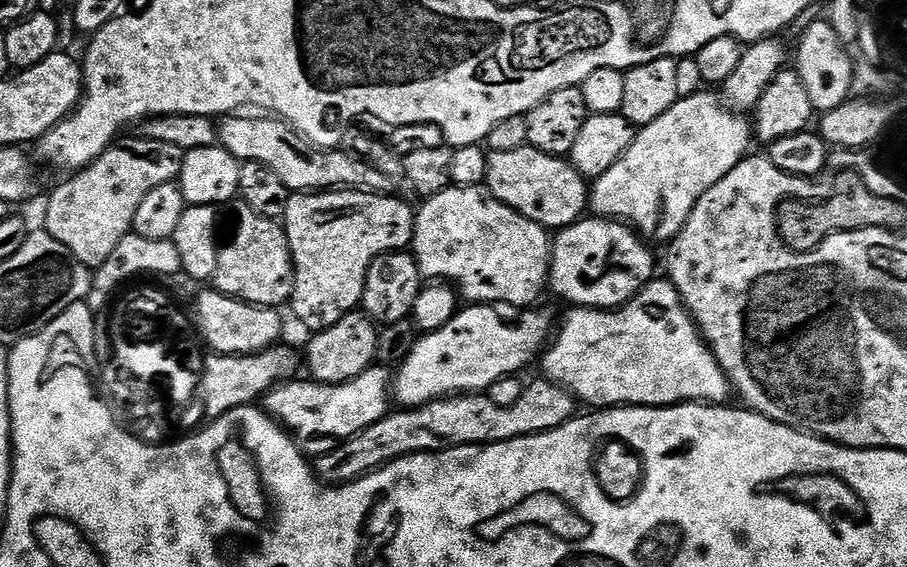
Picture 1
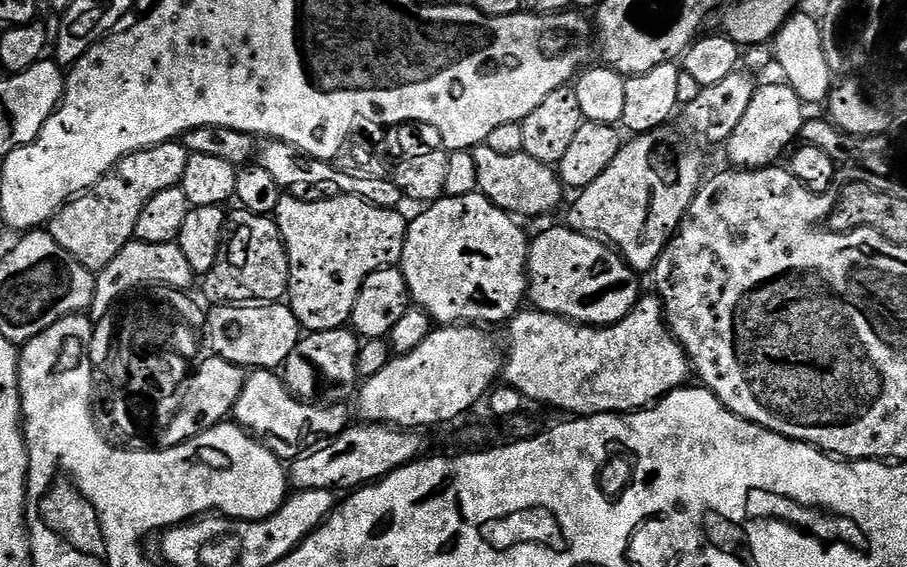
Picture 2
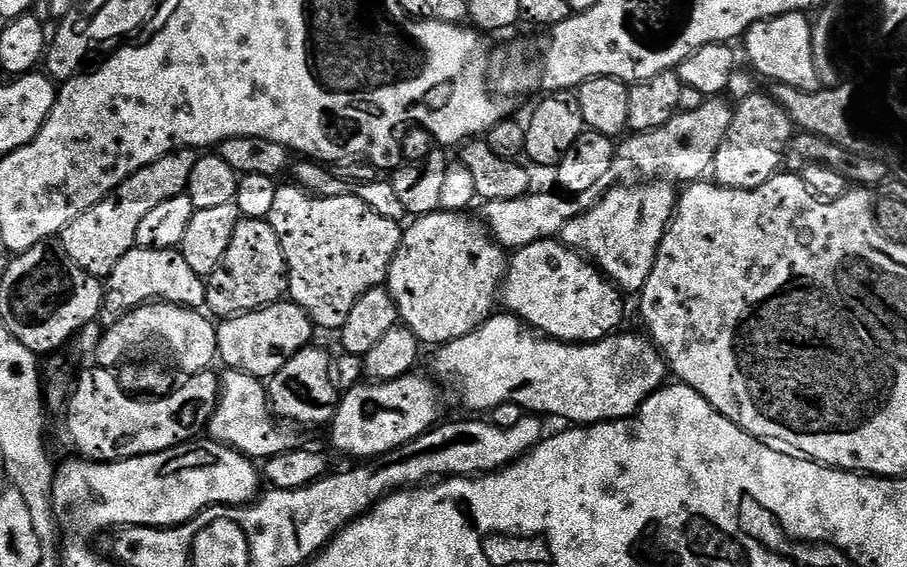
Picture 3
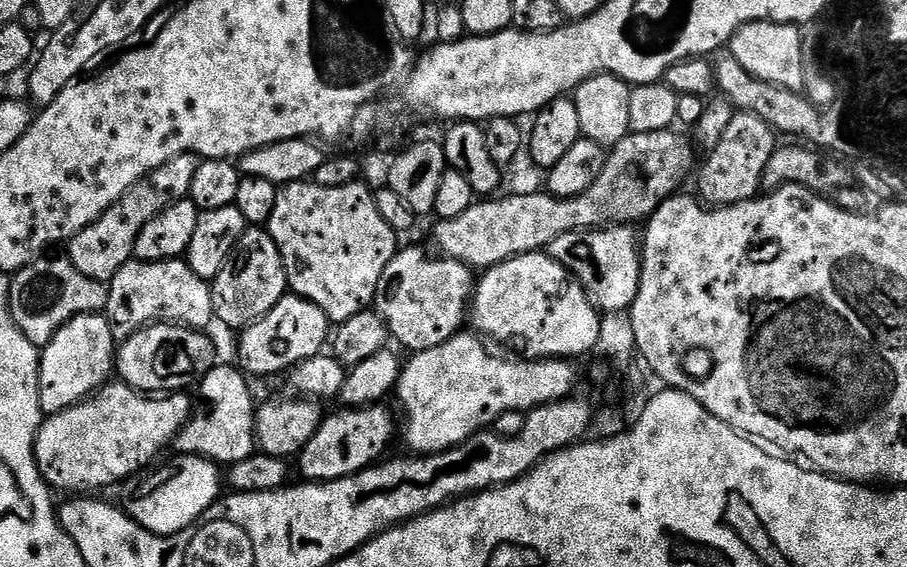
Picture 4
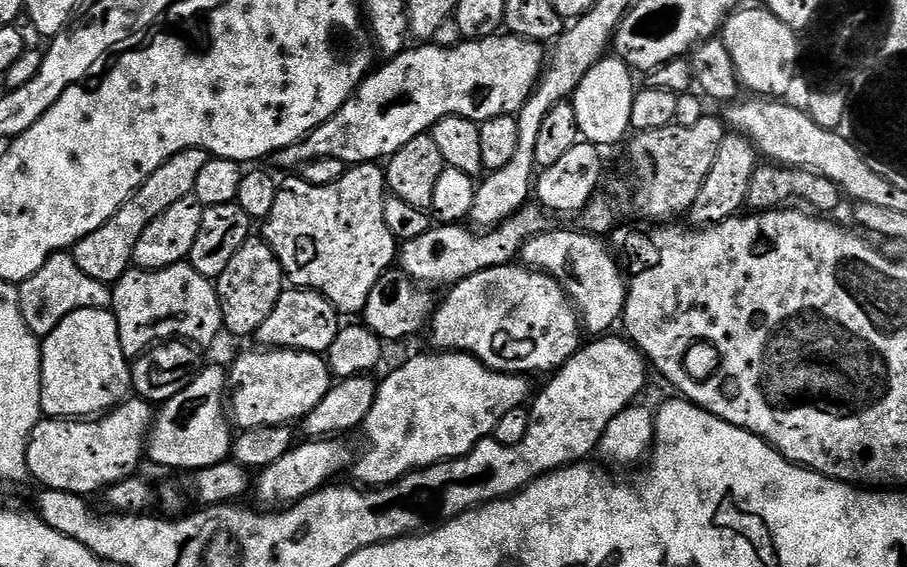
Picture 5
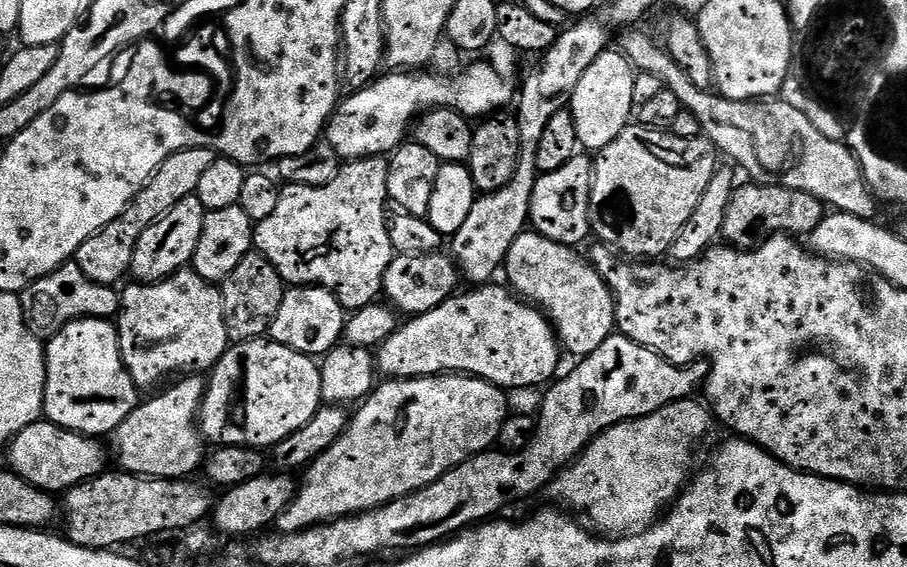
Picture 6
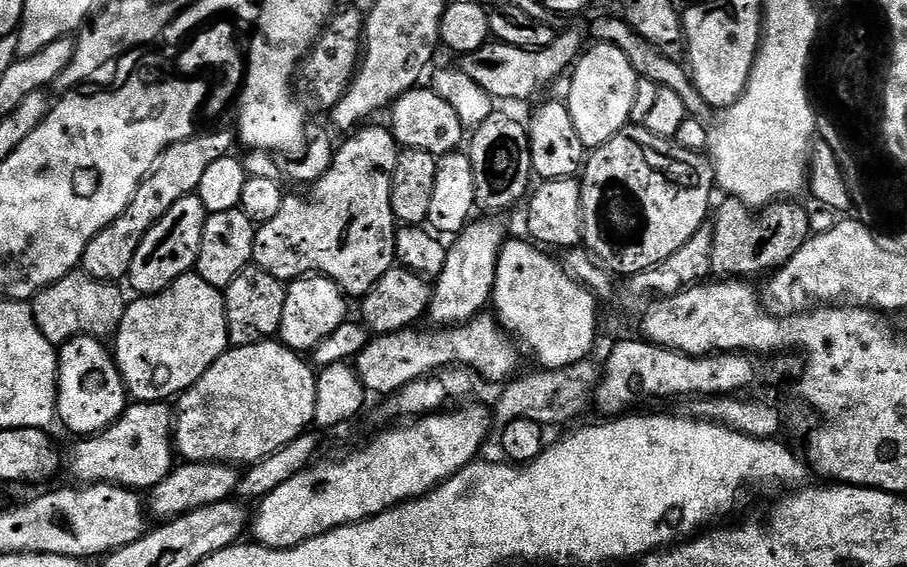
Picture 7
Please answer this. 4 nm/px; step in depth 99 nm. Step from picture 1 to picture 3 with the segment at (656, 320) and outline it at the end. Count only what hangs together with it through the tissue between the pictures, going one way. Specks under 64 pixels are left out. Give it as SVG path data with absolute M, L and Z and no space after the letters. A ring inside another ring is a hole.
M493 314L489 316L486 323L482 326L478 326L470 334L466 334L457 340L452 340L449 344L441 344L433 351L436 353L432 356L433 373L431 372L431 375L435 377L437 381L445 380L446 383L452 384L453 390L460 395L461 402L472 411L469 413L488 414L491 413L494 406L502 406L502 402L514 402L518 406L522 406L525 413L539 414L544 418L547 418L547 416L557 416L560 420L568 420L564 422L572 426L603 424L606 420L627 420L628 417L636 415L636 411L640 409L640 405L643 404L648 397L653 396L655 392L660 391L662 385L665 383L664 372L666 376L666 361L664 357L661 356L660 349L652 343L647 335L641 334L641 336L635 336L632 332L621 331L619 334L604 336L600 340L595 340L593 344L566 344L563 340L554 340L543 334L537 334L535 331L526 330L524 321L520 320L517 316L511 314L503 315L504 316Z

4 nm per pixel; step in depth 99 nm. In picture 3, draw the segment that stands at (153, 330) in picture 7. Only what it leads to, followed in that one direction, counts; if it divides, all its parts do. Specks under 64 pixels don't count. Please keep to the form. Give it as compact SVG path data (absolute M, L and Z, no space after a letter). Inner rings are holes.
M174 248L130 249L126 258L122 258L118 266L114 266L112 273L103 281L103 285L104 304L100 307L98 320L105 329L118 323L140 304L147 304L149 301L164 301L199 310L206 304L205 277L194 274L194 270L190 270L190 265L186 263L186 258L182 258L179 250Z

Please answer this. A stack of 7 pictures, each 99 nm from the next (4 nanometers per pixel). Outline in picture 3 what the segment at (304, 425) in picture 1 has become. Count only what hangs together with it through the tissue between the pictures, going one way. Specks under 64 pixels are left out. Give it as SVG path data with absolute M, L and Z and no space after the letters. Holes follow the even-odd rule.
M235 370L225 371L220 376L220 395L206 429L211 439L241 452L253 462L263 462L274 458L279 452L289 452L301 447L302 440L295 431L299 432L295 427L278 422L272 403L268 400L265 381L261 377Z

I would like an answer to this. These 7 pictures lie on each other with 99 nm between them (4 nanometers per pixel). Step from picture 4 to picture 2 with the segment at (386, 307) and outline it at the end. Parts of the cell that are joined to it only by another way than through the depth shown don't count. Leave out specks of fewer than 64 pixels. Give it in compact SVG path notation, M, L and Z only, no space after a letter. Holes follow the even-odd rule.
M479 190L466 194L465 196L444 196L441 199L432 201L423 209L421 216L411 217L406 242L402 250L402 258L399 262L399 269L405 276L406 286L411 296L411 303L415 307L428 313L429 317L437 325L451 326L453 324L470 324L473 326L489 326L488 324L500 324L512 319L517 312L521 311L528 294L528 250L530 247L530 236L520 229L521 221L513 216L511 212L504 212L490 198L486 198Z

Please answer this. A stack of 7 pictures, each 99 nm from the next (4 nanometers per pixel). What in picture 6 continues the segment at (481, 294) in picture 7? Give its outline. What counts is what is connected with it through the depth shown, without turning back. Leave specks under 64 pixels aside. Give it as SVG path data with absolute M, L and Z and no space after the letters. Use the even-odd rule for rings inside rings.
M580 18L575 22L569 23L557 35L554 46L550 46L548 51L539 57L540 65L529 74L524 80L524 85L518 88L518 103L514 108L514 115L518 122L518 134L520 135L520 161L518 162L518 170L514 170L514 178L510 178L510 182L506 182L506 186L502 186L502 190L494 190L493 192L485 192L477 195L474 206L470 210L470 214L466 218L466 222L462 222L462 230L458 230L456 235L451 237L450 255L456 261L456 267L465 281L469 280L469 285L479 286L489 283L493 279L492 276L496 271L501 271L502 265L508 259L508 251L510 246L514 246L514 242L518 239L521 232L525 231L526 225L529 223L528 211L530 210L530 198L534 194L534 186L536 185L536 155L538 154L538 142L542 142L542 134L546 131L546 125L550 123L550 118L554 118L554 114L565 111L572 103L572 95L578 86L578 82L582 82L582 74L586 74L586 70L590 70L594 58L598 58L603 52L609 51L608 44L608 28L600 20L588 20L592 18Z

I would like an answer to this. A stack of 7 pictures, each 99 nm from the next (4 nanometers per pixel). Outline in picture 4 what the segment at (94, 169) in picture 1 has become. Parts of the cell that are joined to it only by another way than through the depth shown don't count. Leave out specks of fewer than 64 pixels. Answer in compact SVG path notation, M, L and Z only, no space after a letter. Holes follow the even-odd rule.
M187 152L158 166L150 177L151 182L141 182L126 190L122 198L118 198L118 202L110 206L110 210L106 210L93 224L86 226L77 236L67 241L67 259L71 260L81 274L86 274L86 278L111 282L114 274L118 274L118 270L133 259L134 242L138 234L142 234L142 226L146 226L150 218L154 218L162 208L169 208L174 201L189 199L194 174L198 174L200 161L201 157L196 153ZM152 182L156 183L156 188L148 184Z

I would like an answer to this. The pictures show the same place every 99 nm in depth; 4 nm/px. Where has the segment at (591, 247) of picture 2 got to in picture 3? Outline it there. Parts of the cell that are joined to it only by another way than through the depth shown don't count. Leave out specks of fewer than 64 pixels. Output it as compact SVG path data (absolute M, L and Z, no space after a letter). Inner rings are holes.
M559 239L539 240L525 248L515 249L508 261L508 270L502 285L502 304L513 316L523 320L529 329L566 344L593 344L604 336L613 335L624 320L624 304L617 288L591 260L561 244Z

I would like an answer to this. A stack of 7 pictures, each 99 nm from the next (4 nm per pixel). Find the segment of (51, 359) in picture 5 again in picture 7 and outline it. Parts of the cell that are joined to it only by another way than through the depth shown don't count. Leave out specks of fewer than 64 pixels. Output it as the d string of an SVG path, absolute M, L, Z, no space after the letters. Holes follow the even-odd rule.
M76 336L61 345L57 353L57 419L76 436L96 435L104 431L124 413L128 405L128 395L120 371L116 368L111 351L107 351L103 344L97 337Z

